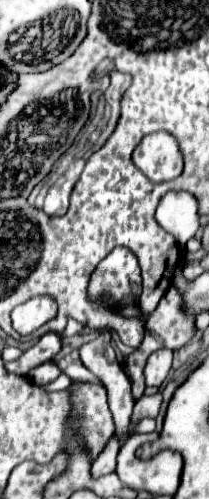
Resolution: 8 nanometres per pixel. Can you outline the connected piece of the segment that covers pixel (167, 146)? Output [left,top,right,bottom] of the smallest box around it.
[132,132,183,182]

